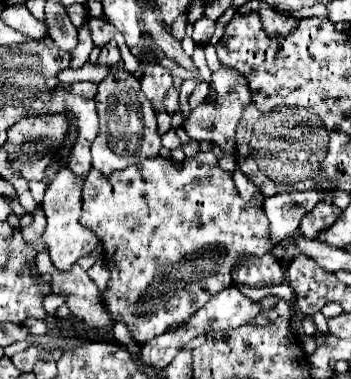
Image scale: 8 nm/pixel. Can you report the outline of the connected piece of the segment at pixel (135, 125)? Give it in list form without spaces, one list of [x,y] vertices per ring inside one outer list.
[[[112,74],[112,102],[98,102],[100,116],[100,132],[92,144],[92,166],[102,174],[110,174],[114,170],[122,170],[130,164],[126,154],[144,152],[146,156],[156,156],[160,150],[160,134],[156,132],[156,110],[140,92],[140,82],[132,76],[124,78],[120,74]]]

